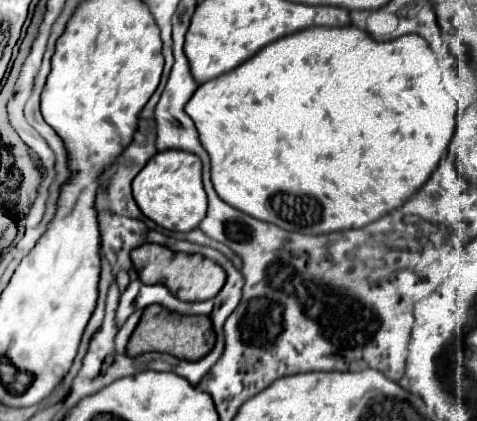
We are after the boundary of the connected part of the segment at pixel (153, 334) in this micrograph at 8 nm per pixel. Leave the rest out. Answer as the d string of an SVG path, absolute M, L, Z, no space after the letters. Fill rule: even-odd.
M150 305L144 309L140 323L128 341L126 355L136 357L136 355L142 355L148 351L158 351L158 353L174 355L184 361L198 361L210 353L210 349L214 347L214 341L216 341L216 335L214 335L214 329L212 329L212 323L208 317L180 315L180 313L168 311L160 305Z

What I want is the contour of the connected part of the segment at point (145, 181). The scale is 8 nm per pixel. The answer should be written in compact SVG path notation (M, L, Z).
M164 151L154 155L154 159L150 159L150 163L146 163L132 181L132 197L144 217L152 219L158 227L176 233L188 233L196 229L206 215L200 159L186 151Z

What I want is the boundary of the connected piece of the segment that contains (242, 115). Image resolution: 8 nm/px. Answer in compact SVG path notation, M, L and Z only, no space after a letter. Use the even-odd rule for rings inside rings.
M348 25L344 29L312 27L310 31L298 31L294 35L288 35L286 39L278 39L266 45L258 55L254 55L234 71L202 83L196 95L192 95L192 99L186 103L186 113L196 123L200 145L206 149L210 157L210 177L218 197L230 207L258 221L266 221L280 229L296 231L302 235L324 235L334 231L360 229L378 221L390 211L402 207L432 177L440 161L448 155L448 147L456 131L456 101L440 87L440 71L436 55L428 47L428 43L420 35L402 35L394 41L374 41L366 31L354 25Z

